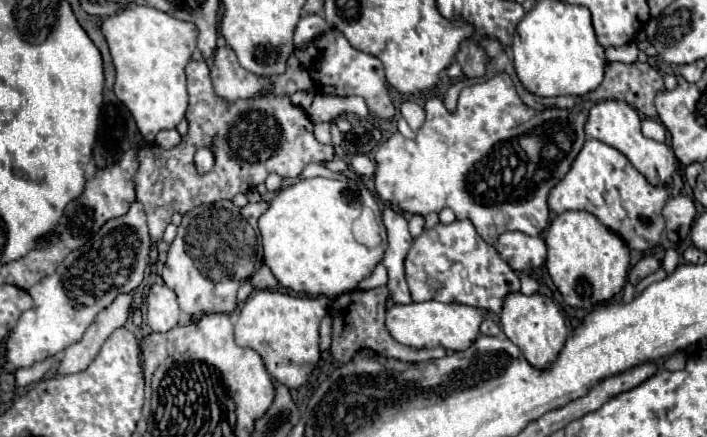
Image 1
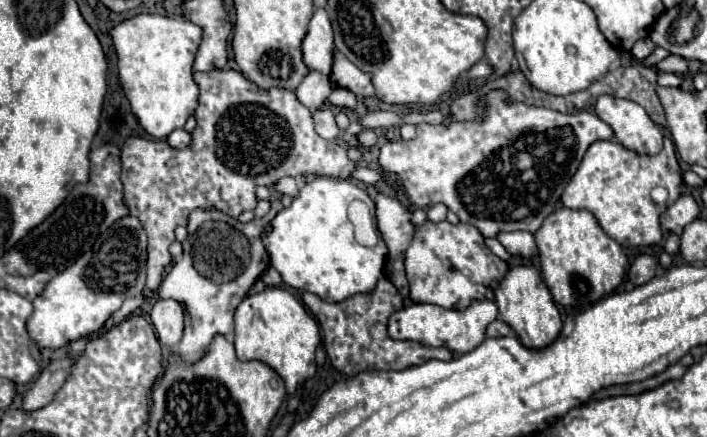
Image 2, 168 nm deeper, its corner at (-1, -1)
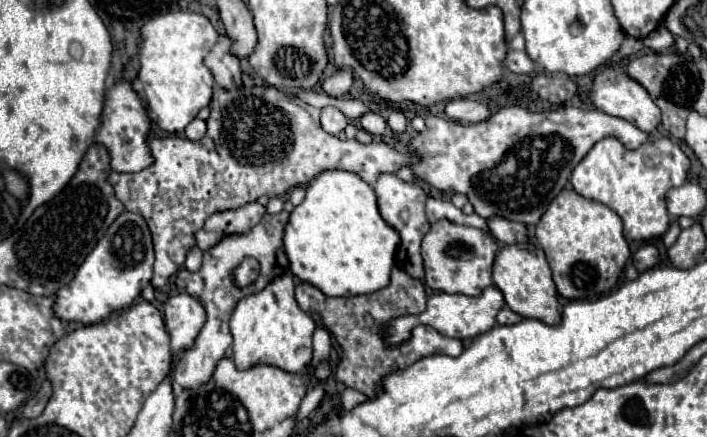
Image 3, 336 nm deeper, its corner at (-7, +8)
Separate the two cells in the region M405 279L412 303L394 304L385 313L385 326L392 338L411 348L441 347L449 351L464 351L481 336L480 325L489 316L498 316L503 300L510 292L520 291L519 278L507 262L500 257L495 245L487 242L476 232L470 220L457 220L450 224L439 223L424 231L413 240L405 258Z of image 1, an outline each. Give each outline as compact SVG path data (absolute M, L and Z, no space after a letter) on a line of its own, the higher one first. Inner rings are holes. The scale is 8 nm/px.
M457 220L450 224L439 223L424 231L413 240L405 258L405 279L412 302L421 303L429 300L445 304L458 303L465 306L486 309L490 316L498 316L502 310L503 300L510 292L520 291L519 278L507 262L500 257L495 245L487 242L476 232L470 220Z
M434 300L410 304L396 303L385 313L385 326L396 342L411 348L441 347L448 352L464 351L481 336L480 325L489 316L486 309L458 303L445 304Z

